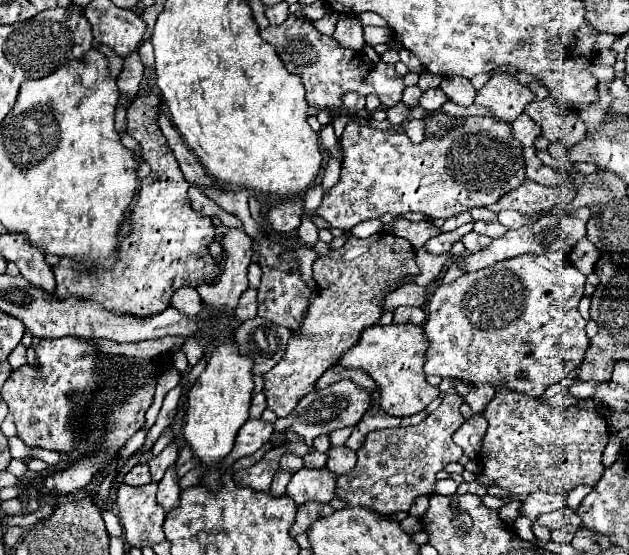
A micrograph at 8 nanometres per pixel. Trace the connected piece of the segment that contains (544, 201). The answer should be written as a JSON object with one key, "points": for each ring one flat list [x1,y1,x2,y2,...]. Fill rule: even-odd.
{"points":[[524,181,522,187,518,187,516,191,510,191,508,195,504,195,504,199,500,199,488,209,492,209,494,213,500,213,502,209,514,209,520,215,534,217,540,213,548,213,558,195,560,195,560,189,544,187,534,181]]}

